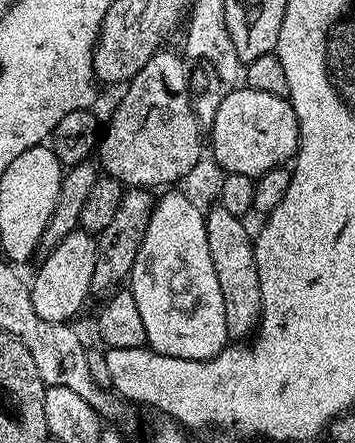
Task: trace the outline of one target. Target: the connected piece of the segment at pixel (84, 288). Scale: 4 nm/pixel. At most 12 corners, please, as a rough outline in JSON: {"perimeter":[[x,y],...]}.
{"perimeter":[[78,228],[30,281],[46,323],[71,322],[92,293],[96,237]]}

